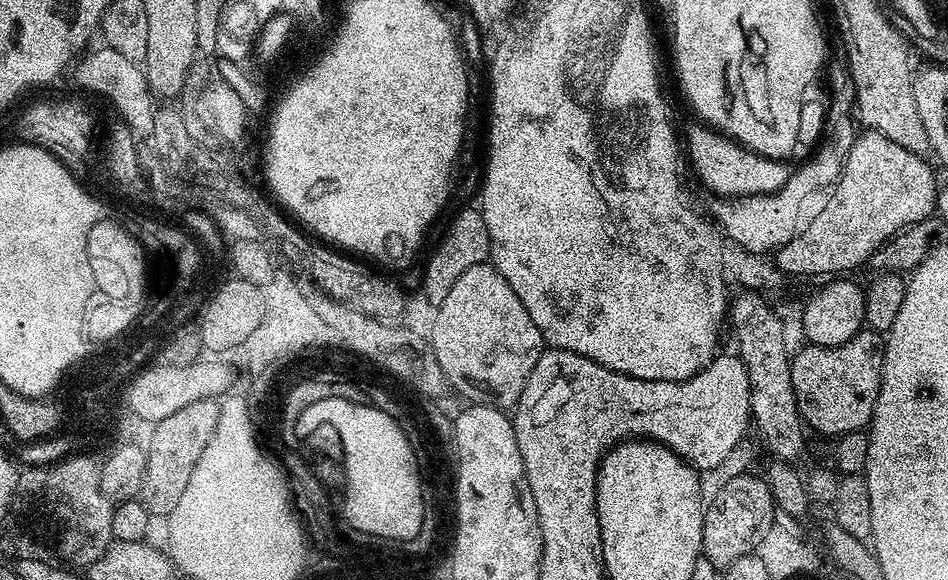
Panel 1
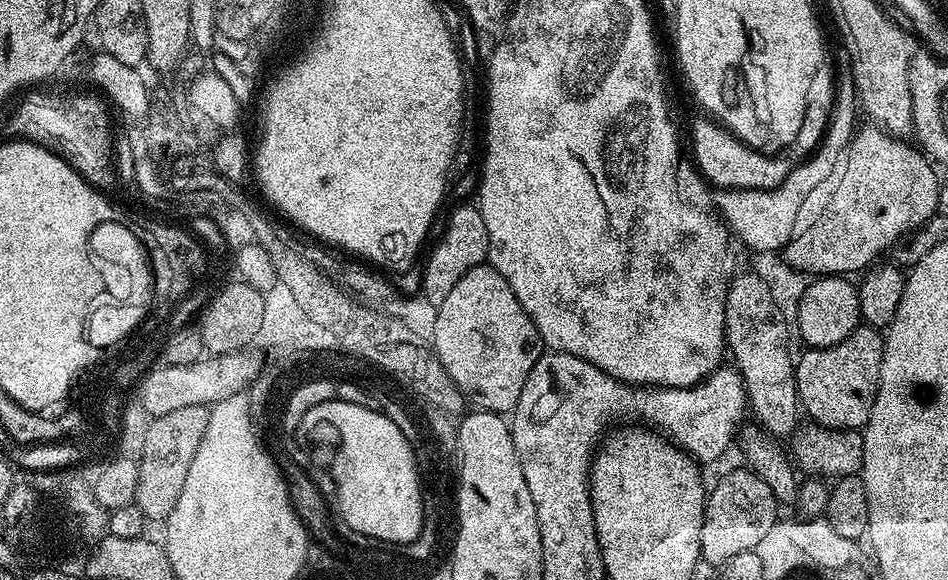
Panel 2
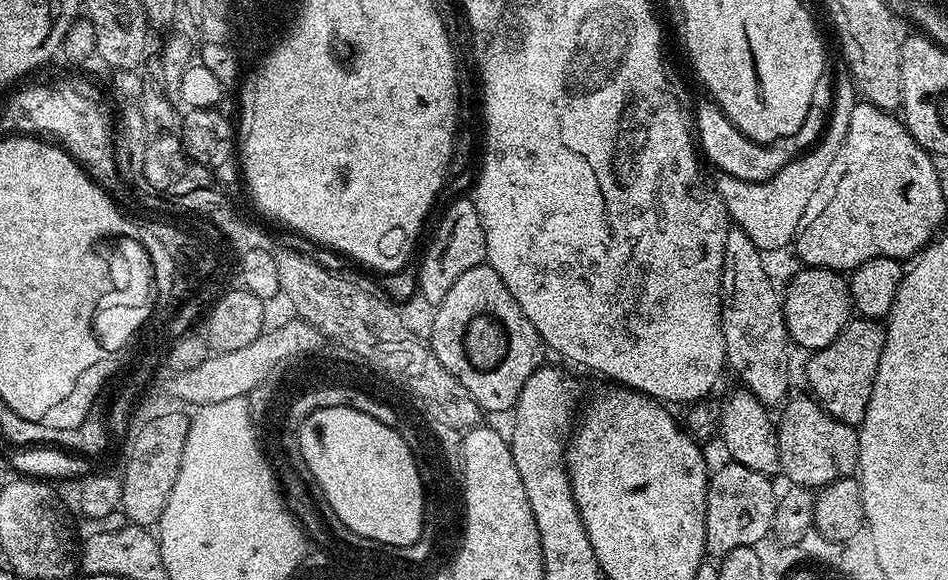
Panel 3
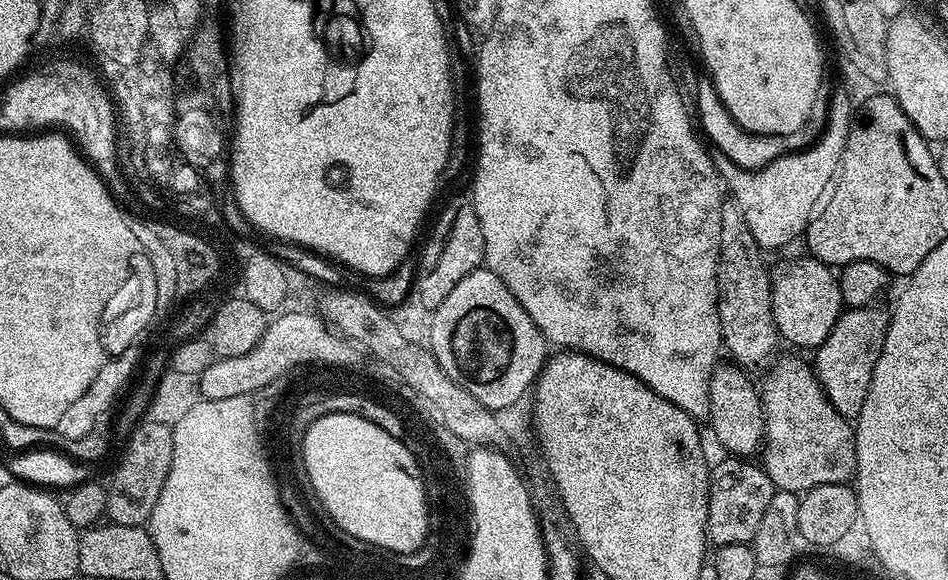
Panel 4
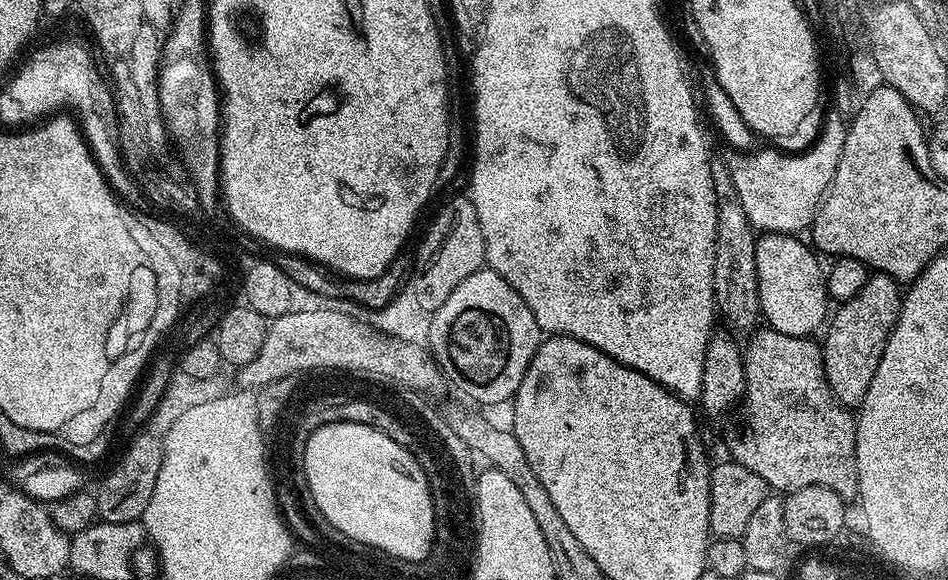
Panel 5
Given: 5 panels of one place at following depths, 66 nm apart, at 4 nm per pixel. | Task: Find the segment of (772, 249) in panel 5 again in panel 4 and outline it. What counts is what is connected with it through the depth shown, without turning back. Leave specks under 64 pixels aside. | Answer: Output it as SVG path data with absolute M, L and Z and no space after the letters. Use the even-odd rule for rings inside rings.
M803 258L780 264L771 273L773 322L779 339L796 348L815 350L834 330L834 322L845 311L837 273L820 260Z

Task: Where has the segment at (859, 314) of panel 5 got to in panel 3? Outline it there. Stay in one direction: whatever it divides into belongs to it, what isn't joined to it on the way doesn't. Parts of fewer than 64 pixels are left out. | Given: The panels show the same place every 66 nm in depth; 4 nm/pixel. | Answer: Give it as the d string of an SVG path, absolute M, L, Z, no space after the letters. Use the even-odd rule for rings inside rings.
M853 318L838 334L838 338L830 342L830 346L817 348L809 355L812 357L808 360L807 391L817 404L821 404L830 414L840 417L844 424L854 425L866 414L866 406L870 402L870 390L874 390L874 378L878 374L878 362L884 349L884 329L885 325L880 320Z

